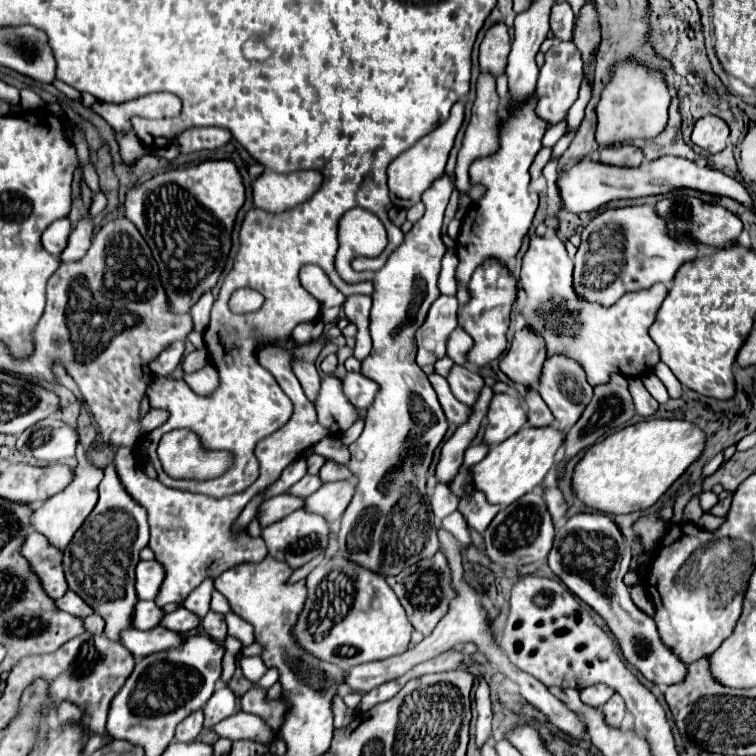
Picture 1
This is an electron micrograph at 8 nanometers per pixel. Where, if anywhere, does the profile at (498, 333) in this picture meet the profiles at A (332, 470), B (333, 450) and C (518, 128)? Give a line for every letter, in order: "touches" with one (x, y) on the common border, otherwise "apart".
A: apart
B: apart
C: touches (473, 273)

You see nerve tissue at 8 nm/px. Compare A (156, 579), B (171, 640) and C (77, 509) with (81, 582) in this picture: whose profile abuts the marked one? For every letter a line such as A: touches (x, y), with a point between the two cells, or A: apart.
A: touches (135, 581)
B: touches (123, 630)
C: touches (89, 513)

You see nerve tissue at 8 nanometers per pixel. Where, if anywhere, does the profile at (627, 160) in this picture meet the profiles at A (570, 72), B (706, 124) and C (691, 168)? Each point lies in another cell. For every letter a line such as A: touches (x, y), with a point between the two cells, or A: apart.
A: apart
B: apart
C: touches (618, 165)

